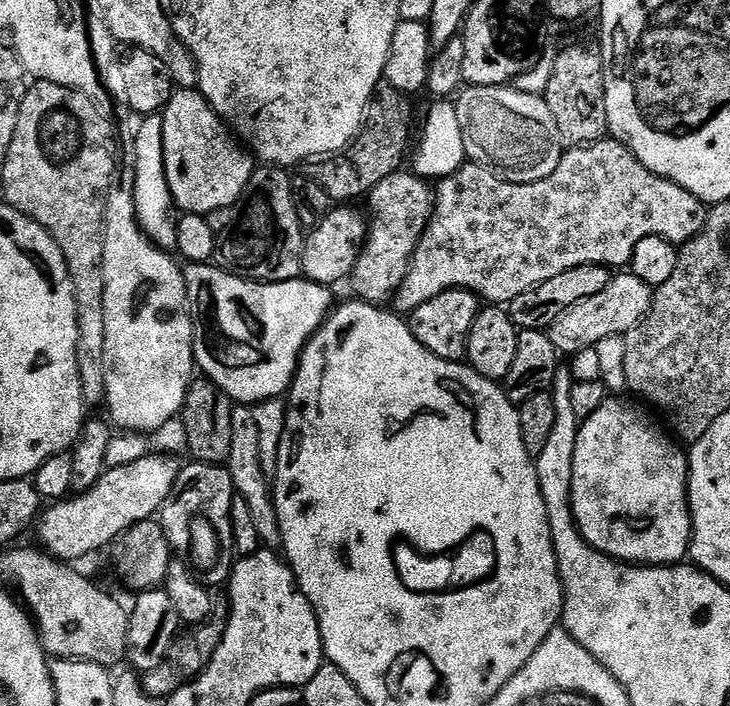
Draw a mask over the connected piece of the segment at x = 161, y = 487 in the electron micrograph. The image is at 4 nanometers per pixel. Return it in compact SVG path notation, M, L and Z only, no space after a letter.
M146 456L126 466L105 467L89 489L69 495L43 509L38 520L43 551L61 562L76 562L99 548L107 549L117 538L161 511L175 484L181 465L168 456Z

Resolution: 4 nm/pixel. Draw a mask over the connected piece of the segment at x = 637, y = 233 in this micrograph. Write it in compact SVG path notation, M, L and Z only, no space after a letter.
M603 138L590 144L583 144L580 147L569 147L567 151L560 156L558 166L554 174L542 178L533 184L512 184L508 180L501 180L495 172L488 171L487 168L481 168L480 165L471 162L465 163L463 168L458 169L454 174L444 177L435 185L436 201L431 201L430 212L432 208L432 217L428 220L428 225L423 225L418 239L408 257L408 262L404 270L404 275L394 293L395 311L400 314L410 314L422 302L430 302L430 298L438 298L447 288L461 288L467 292L472 292L479 296L481 301L487 302L492 306L507 306L518 294L526 294L538 282L546 282L546 278L555 278L557 274L563 274L566 270L574 270L574 266L586 266L587 264L602 264L612 270L620 268L629 263L632 259L632 251L642 238L662 238L668 240L674 246L683 246L687 240L692 240L702 230L704 217L706 215L706 205L703 200L699 200L694 194L690 194L682 186L654 174L634 153L621 144L618 140Z

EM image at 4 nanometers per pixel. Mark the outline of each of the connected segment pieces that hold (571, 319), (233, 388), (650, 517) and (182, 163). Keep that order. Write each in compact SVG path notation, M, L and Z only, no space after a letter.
M631 274L613 275L611 282L594 298L582 298L582 302L574 302L574 306L560 309L551 324L546 329L547 336L556 347L557 353L575 354L586 350L595 349L604 338L621 336L630 329L635 328L648 312L654 295L653 289L646 283Z
M209 267L208 292L204 288L193 287L191 299L204 300L208 296L208 348L197 347L194 352L194 364L205 377L215 384L221 393L244 406L255 406L261 400L275 400L287 393L292 378L296 374L296 365L301 352L320 329L334 307L331 287L315 284L303 278L284 280L280 283L256 283L255 280L243 280Z
M606 398L594 414L585 418L576 433L570 493L576 528L592 548L626 564L663 566L681 563L689 555L692 543L688 457L685 449L680 449L681 445L667 431L664 433L642 409L620 399L624 398Z
M173 91L162 109L163 116L158 140L162 145L162 167L173 205L184 214L205 214L212 210L221 210L222 207L232 207L251 178L254 169L253 157L243 147L235 148L232 145L233 137L229 129L216 115L215 110L205 102L199 91Z

